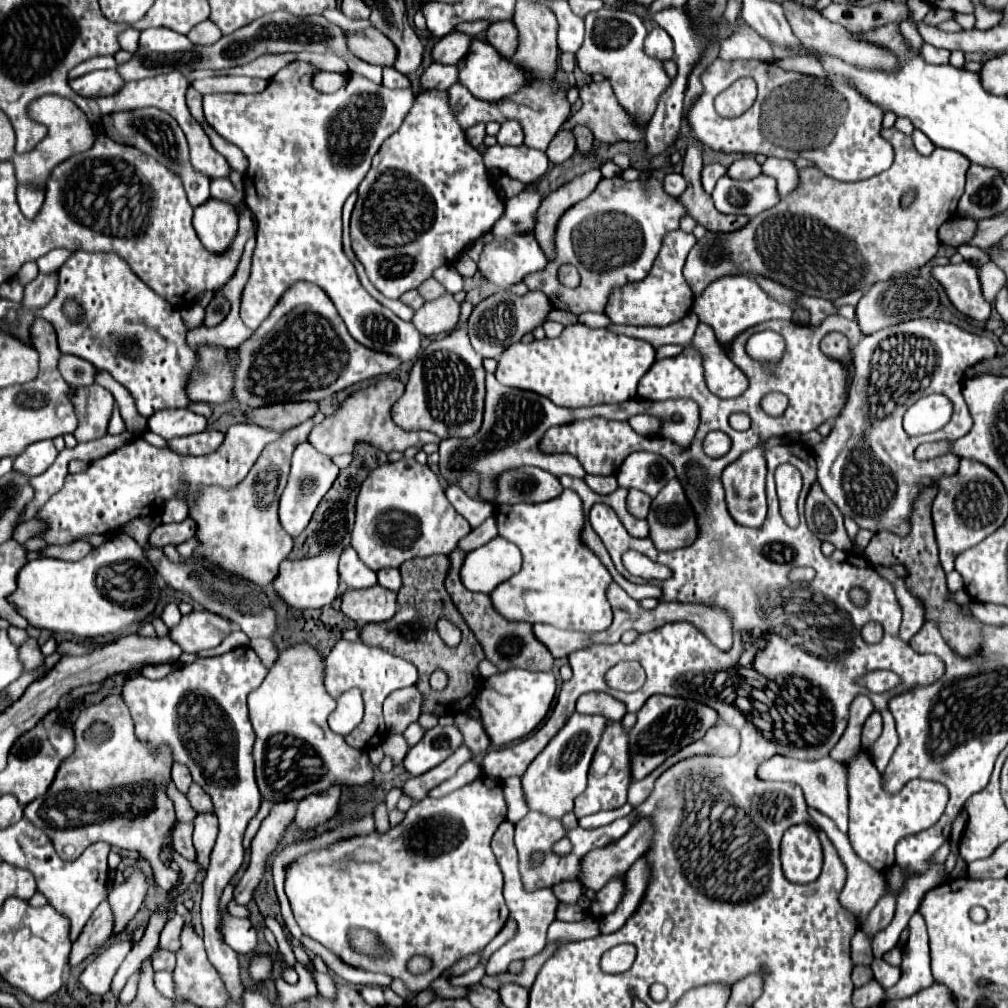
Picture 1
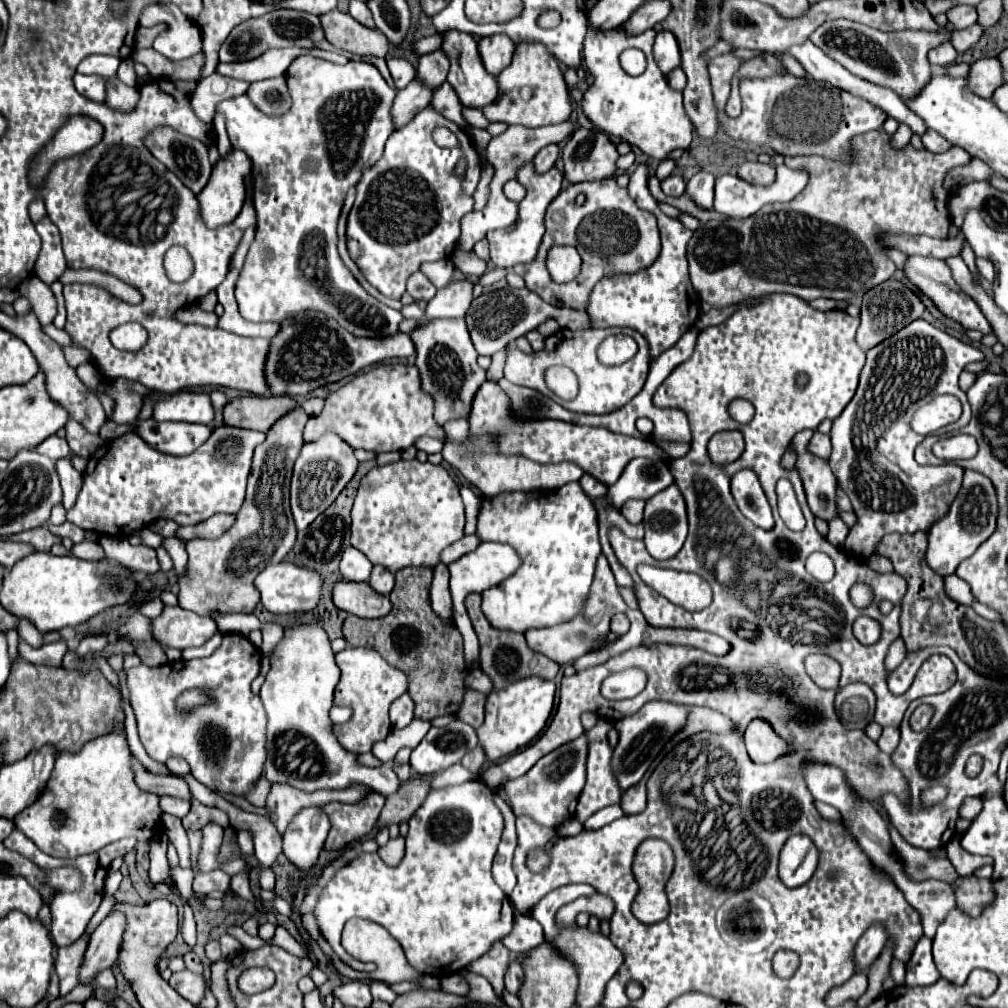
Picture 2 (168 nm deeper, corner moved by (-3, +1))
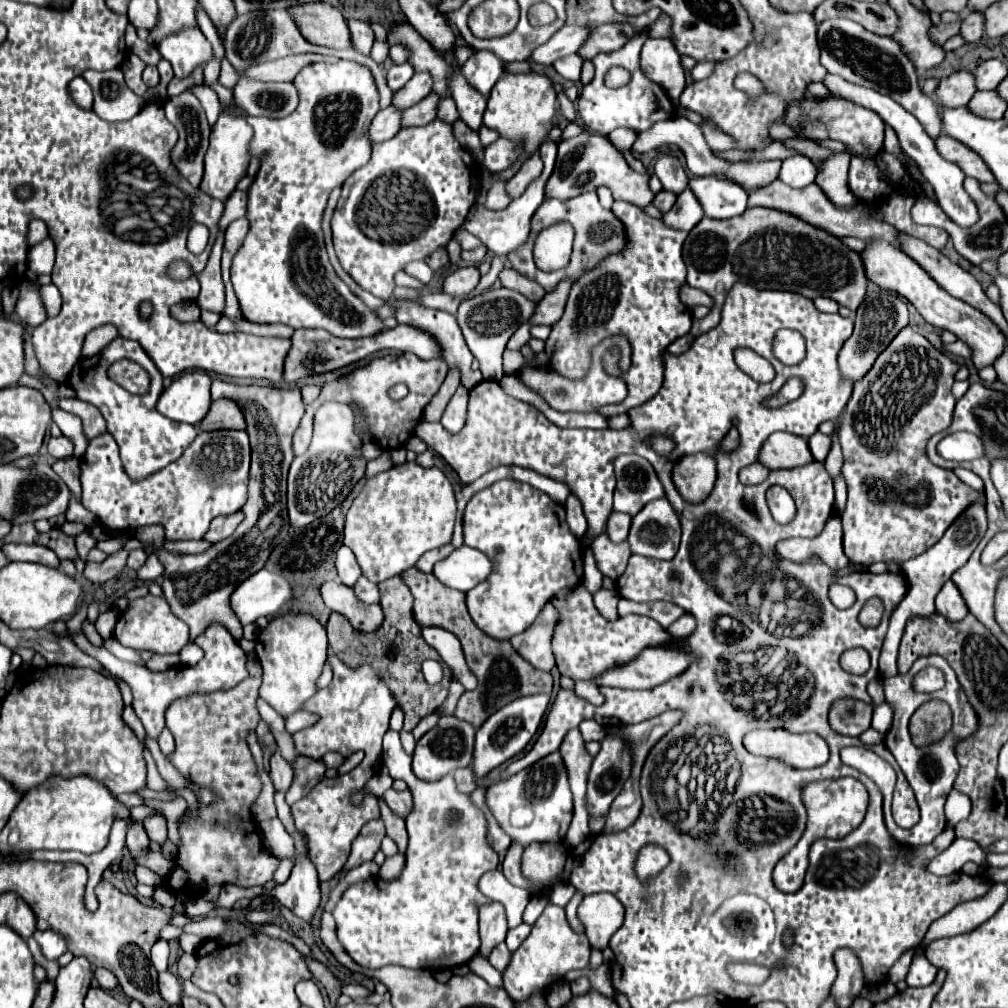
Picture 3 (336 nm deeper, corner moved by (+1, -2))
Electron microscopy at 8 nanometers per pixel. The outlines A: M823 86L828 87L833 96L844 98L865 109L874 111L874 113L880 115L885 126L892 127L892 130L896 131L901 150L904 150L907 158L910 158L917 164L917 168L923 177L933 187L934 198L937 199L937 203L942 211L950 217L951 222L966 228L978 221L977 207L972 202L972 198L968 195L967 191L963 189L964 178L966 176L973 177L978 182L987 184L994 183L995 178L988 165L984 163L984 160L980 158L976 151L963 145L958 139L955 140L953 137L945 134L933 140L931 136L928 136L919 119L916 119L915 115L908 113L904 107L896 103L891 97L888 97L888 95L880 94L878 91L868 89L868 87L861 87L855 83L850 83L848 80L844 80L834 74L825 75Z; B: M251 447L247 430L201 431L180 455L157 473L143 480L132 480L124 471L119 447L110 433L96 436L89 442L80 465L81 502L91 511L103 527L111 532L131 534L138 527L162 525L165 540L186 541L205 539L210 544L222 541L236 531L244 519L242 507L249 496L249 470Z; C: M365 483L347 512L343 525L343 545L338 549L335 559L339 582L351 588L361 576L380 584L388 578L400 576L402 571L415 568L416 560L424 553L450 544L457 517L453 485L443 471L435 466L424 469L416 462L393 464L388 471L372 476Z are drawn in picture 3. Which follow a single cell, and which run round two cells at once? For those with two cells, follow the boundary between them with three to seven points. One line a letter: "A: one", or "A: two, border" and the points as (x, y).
A: two, border (935, 140), (936, 150), (945, 159), (955, 163), (967, 175)
B: two, border (241, 510), (216, 516), (210, 522), (203, 538)
C: two, border (343, 545), (347, 546), (353, 553), (362, 575)

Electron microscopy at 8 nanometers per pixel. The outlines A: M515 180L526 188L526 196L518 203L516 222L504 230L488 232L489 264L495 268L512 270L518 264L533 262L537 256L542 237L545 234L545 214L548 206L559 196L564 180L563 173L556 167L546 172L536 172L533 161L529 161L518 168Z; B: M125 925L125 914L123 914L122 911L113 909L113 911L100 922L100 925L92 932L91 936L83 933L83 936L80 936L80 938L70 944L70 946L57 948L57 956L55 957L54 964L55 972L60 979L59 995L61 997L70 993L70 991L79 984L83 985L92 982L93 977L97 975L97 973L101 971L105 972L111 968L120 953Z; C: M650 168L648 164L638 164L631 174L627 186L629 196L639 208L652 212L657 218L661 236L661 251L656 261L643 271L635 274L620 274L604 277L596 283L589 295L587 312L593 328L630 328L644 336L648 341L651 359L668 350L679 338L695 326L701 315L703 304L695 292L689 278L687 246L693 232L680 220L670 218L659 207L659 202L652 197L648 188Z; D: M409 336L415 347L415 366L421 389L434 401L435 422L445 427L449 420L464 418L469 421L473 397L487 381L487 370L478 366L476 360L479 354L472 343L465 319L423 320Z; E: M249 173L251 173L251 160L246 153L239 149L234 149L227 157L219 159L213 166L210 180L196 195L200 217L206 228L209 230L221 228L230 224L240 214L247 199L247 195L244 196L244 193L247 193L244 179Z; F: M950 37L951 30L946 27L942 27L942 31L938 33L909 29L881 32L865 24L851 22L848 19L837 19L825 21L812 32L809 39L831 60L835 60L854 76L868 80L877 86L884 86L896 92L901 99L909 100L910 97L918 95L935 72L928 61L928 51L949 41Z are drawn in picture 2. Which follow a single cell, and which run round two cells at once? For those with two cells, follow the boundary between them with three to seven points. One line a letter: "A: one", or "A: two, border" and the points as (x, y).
A: one
B: two, border (91, 936), (84, 952), (83, 964), (79, 969), (79, 981), (81, 983)
C: one
D: one
E: one
F: one

